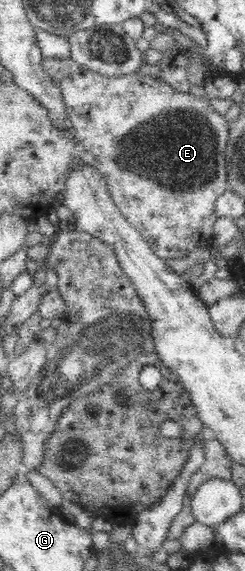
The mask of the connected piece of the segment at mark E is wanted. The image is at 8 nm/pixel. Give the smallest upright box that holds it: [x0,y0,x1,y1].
[60,66,229,260]

